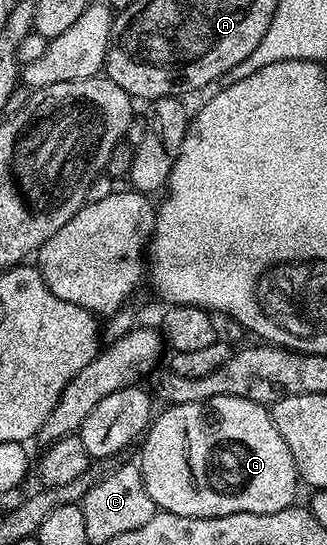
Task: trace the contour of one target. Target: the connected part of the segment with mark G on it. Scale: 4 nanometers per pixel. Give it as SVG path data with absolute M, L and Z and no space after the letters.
M219 396L197 404L174 404L165 407L163 410L165 412L161 416L159 413L148 425L148 430L144 433L142 443L139 445L139 448L141 448L140 457L138 457L140 473L146 482L146 491L150 493L150 498L154 498L159 511L209 520L215 516L229 516L230 514L242 514L243 512L270 514L283 508L293 507L295 500L292 499L296 496L296 484L298 485L296 463L290 454L290 446L286 446L286 438L282 438L282 434L278 434L278 426L274 426L271 411L265 405L255 404L246 398Z

